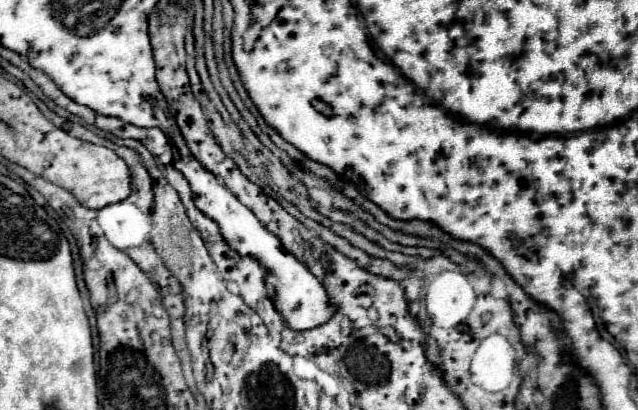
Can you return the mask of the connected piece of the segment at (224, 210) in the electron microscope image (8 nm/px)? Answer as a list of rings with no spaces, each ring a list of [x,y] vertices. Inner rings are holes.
[[[178,144],[174,168],[180,170],[188,178],[188,182],[194,190],[196,206],[208,218],[218,222],[226,242],[230,242],[230,246],[234,246],[234,250],[238,250],[238,254],[250,254],[252,258],[258,258],[258,262],[262,262],[262,266],[266,266],[266,270],[270,270],[274,276],[278,276],[280,286],[278,286],[278,292],[276,292],[276,306],[278,306],[278,310],[282,310],[282,316],[286,318],[286,324],[292,330],[310,330],[310,328],[316,328],[316,326],[320,326],[320,324],[324,324],[332,318],[332,314],[336,312],[336,306],[332,304],[332,300],[326,294],[326,288],[320,284],[320,280],[306,268],[306,264],[302,264],[298,258],[288,254],[282,248],[280,240],[260,224],[260,220],[252,214],[252,210],[246,208],[226,188],[226,184],[220,178],[216,178],[212,172],[208,172],[192,156],[192,152],[186,146]]]

